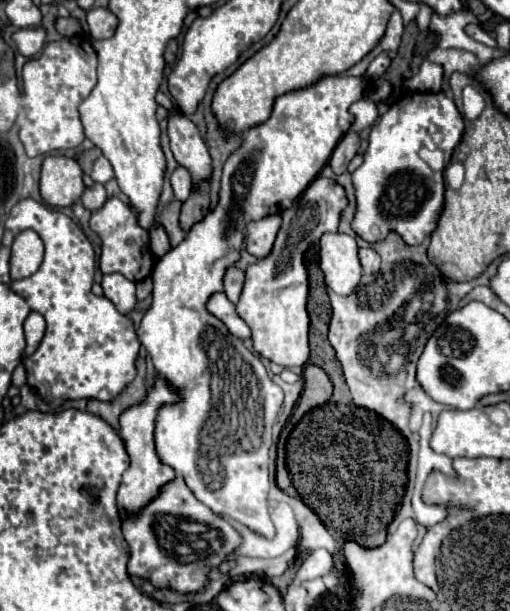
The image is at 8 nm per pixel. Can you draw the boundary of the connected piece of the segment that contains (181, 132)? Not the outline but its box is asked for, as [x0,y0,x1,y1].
[156,91,212,187]

